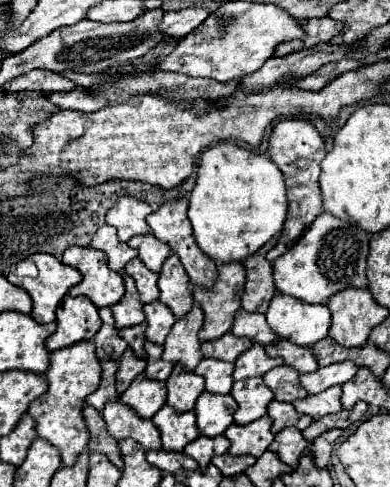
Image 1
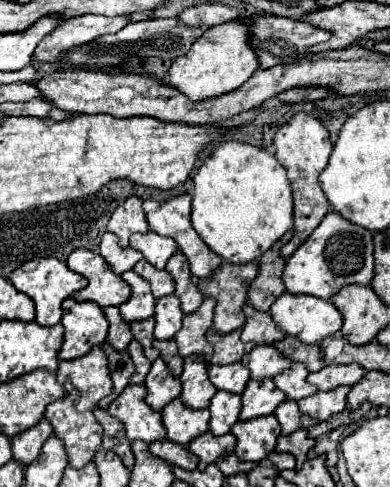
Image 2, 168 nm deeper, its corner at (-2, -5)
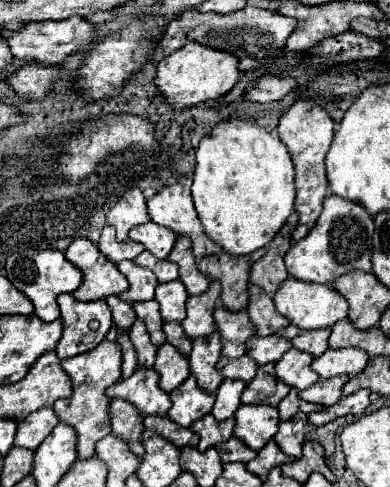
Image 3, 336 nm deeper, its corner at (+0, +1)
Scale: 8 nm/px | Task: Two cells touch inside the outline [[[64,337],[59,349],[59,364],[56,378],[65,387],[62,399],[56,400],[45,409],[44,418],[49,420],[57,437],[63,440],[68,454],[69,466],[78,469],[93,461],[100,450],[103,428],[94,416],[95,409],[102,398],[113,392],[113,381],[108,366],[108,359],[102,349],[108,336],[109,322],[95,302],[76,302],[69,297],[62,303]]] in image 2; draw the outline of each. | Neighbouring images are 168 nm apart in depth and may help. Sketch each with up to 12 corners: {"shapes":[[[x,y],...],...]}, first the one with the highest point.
{"shapes":[[[95,302],[62,303],[58,357],[103,345],[109,322]],[[102,345],[61,360],[62,399],[45,409],[78,469],[100,450],[94,416],[113,392]]]}

